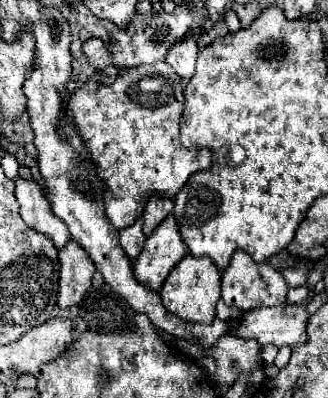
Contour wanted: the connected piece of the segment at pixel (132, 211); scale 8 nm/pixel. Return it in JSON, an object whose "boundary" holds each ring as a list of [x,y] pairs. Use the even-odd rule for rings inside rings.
{"boundary":[[[165,61],[133,69],[121,69],[113,85],[101,85],[89,79],[71,93],[67,101],[65,119],[71,121],[79,131],[81,141],[91,157],[91,163],[95,165],[95,173],[103,183],[105,215],[117,231],[133,225],[133,221],[141,217],[153,193],[161,193],[173,199],[177,195],[177,189],[181,189],[193,173],[211,167],[209,149],[189,151],[179,143],[179,119],[183,113],[183,103],[183,83]]]}

